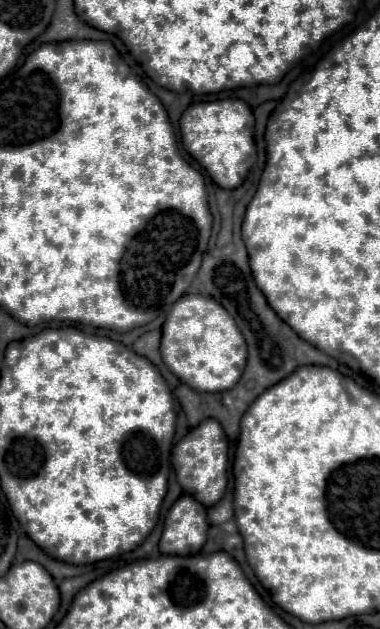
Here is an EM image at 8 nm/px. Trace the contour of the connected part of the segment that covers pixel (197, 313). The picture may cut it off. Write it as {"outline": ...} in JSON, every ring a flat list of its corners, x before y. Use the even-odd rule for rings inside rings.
{"outline":[[185,293,171,307,161,333,161,357,165,365,191,389,209,393,227,391,239,381,247,359,245,339,233,317,211,297]]}

